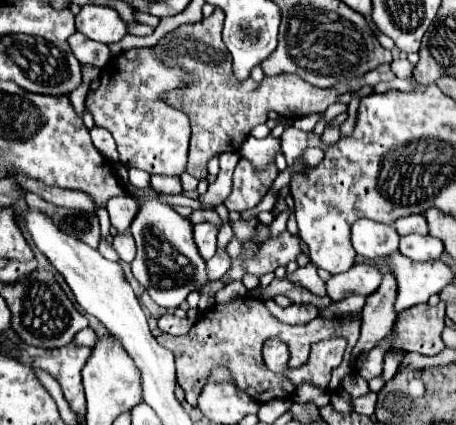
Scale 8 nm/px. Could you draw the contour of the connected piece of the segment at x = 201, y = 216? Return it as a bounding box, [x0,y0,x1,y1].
[188,210,222,226]

